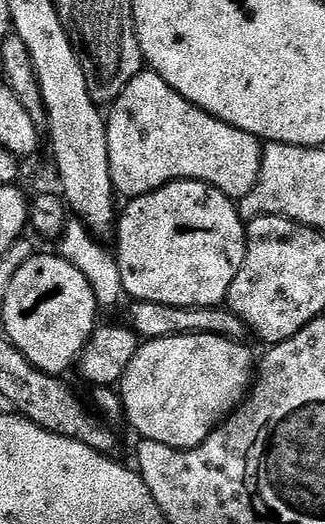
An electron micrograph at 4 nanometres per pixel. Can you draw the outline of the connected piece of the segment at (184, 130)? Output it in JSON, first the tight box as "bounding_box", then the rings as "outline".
{"bounding_box":[106,70,264,201],"outline":[[[145,70],[136,75],[134,82],[122,90],[106,116],[108,125],[108,157],[112,184],[121,197],[145,196],[147,192],[172,184],[175,180],[201,180],[213,184],[220,192],[240,201],[258,182],[264,149],[261,141],[226,122],[195,108],[182,94],[170,87],[158,73]]]}

